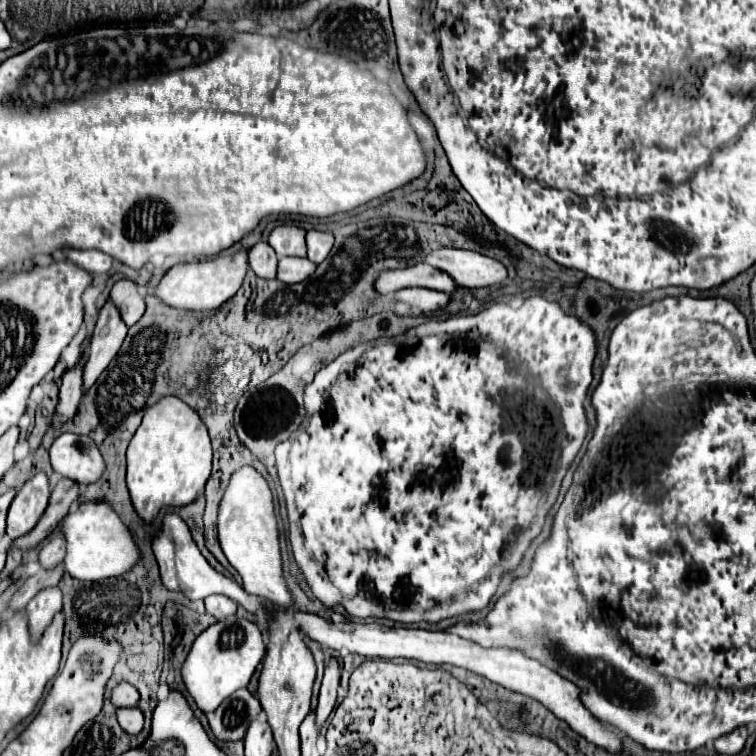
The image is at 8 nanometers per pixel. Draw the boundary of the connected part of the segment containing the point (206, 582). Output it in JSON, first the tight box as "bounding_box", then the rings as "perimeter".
{"bounding_box":[153,513,267,613],"perimeter":[[[167,513],[163,517],[163,523],[161,523],[161,529],[157,531],[155,539],[153,539],[153,553],[157,557],[157,563],[159,563],[159,569],[161,569],[161,579],[165,583],[167,589],[171,591],[181,591],[185,593],[189,599],[205,599],[213,593],[223,593],[227,595],[229,599],[241,603],[247,611],[251,613],[261,613],[267,605],[257,599],[257,597],[251,597],[243,591],[243,587],[239,587],[233,579],[227,579],[225,575],[217,573],[209,563],[207,559],[201,555],[201,551],[197,549],[191,533],[189,533],[189,527],[187,523],[177,515],[177,513]]]}

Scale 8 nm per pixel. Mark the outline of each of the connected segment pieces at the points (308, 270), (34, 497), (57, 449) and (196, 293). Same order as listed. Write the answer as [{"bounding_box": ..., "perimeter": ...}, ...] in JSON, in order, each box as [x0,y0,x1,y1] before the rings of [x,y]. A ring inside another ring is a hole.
[{"bounding_box":[277,257,317,283],"perimeter":[[[281,257],[277,279],[283,283],[299,283],[305,281],[315,269],[317,265],[305,257]]]},{"bounding_box":[7,473,49,539],"perimeter":[[[37,473],[23,485],[23,489],[17,493],[9,507],[7,535],[11,539],[17,539],[31,531],[37,525],[39,517],[43,515],[47,503],[49,503],[49,479],[45,473]]]},{"bounding_box":[51,433,105,487],"perimeter":[[[63,433],[51,445],[51,465],[61,477],[81,487],[97,483],[105,471],[105,461],[91,437]]]},{"bounding_box":[153,249,249,311],"perimeter":[[[247,249],[235,255],[217,255],[215,259],[209,259],[209,261],[179,263],[165,273],[165,277],[153,289],[153,293],[171,307],[195,309],[195,311],[217,309],[219,305],[223,305],[227,299],[231,299],[239,291],[247,269],[249,269]]]}]

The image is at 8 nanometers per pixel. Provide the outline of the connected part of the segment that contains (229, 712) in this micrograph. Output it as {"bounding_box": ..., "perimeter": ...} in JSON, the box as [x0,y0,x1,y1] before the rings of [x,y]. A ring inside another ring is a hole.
{"bounding_box":[207,689,259,741],"perimeter":[[[239,689],[231,697],[227,697],[215,711],[207,713],[207,719],[213,735],[219,741],[237,741],[245,737],[249,721],[259,713],[259,701],[247,689]]]}

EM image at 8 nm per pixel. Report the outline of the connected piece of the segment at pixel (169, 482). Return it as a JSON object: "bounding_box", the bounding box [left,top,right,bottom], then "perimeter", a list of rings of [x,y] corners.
{"bounding_box":[127,397,211,521],"perimeter":[[[163,397],[143,415],[127,449],[127,485],[143,521],[157,517],[161,507],[187,505],[211,475],[211,439],[201,417],[179,397]]]}

